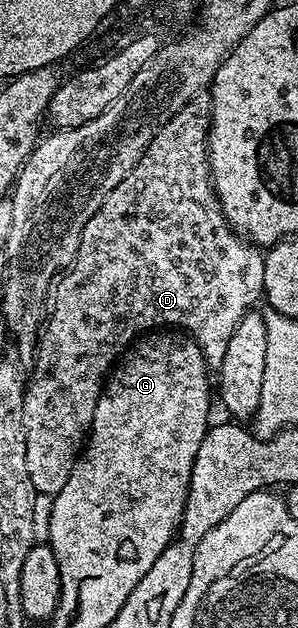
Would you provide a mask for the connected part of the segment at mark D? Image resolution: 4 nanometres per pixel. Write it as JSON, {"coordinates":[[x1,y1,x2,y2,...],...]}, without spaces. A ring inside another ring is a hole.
{"coordinates":[[200,92,181,108,165,123,153,136,149,148,137,160,137,164,109,192,105,204,97,208,97,212,85,224,81,232,81,244,79,245,79,255,75,258,75,263,71,265,67,275,61,280,59,292,55,297,55,307,51,310,51,317,47,319,46,326,41,331,39,345,35,352,33,365,29,370,29,381,23,391,23,415,25,416,25,464,29,468,29,480,33,480,33,488,36,494,59,494,61,488,69,480,69,476,75,467,75,461,79,459,80,453,88,437,93,412,97,408,97,400,103,395,104,385,113,369,120,361,121,355,142,335,144,332,154,331,156,328,174,328,179,332,186,332,195,339,201,348,203,359,207,361,208,367,212,371,218,372,221,368,221,360,225,360,225,348,229,348,229,336,241,324,241,316,245,316,247,311,256,305,255,301,263,298,263,285,265,284,265,264,264,255,260,247,242,239,232,230,227,222,227,217,223,214,223,209,219,203,211,184,211,169,207,159,207,130,211,126,211,96,210,93]]}

